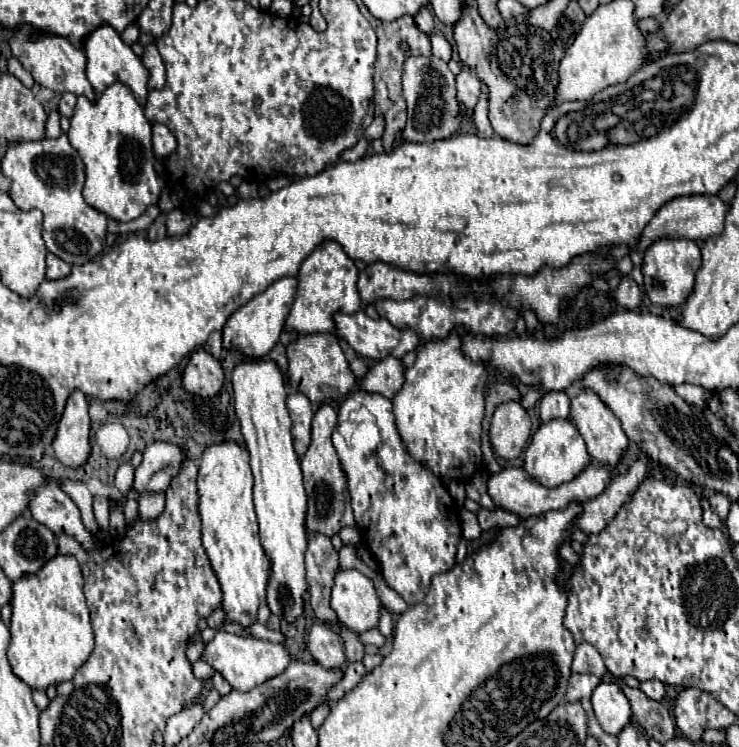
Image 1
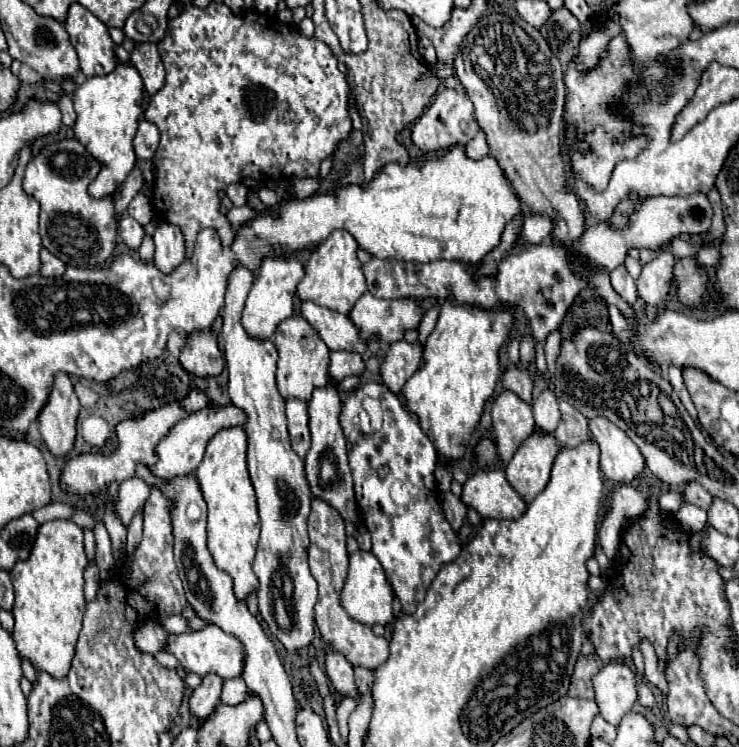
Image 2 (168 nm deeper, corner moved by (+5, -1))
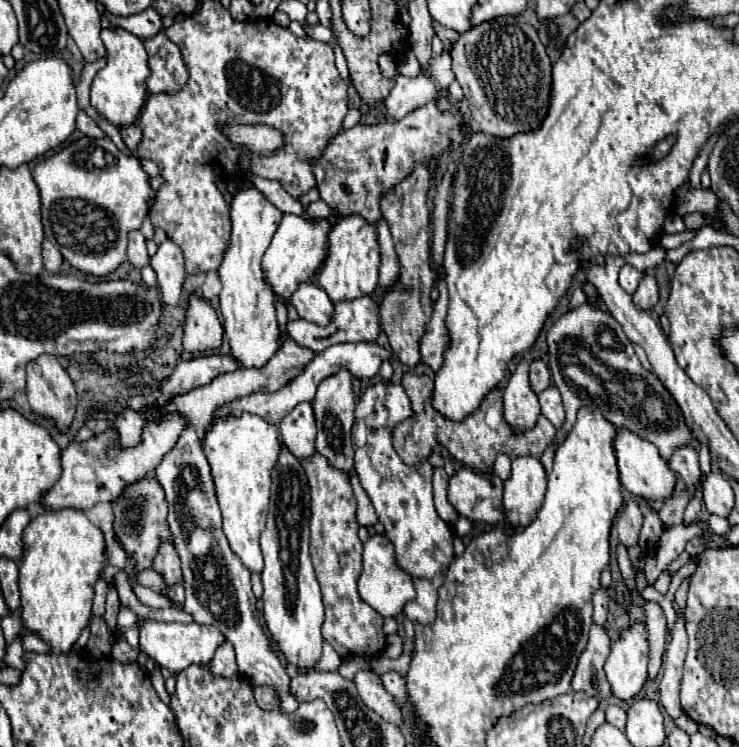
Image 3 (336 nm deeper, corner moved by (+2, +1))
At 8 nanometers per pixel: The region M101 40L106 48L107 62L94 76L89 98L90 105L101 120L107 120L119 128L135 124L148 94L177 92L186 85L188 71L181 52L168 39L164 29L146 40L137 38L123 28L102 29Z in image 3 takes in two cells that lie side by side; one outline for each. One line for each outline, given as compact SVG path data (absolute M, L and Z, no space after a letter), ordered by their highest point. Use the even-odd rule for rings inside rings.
M123 28L102 29L101 40L106 48L106 66L98 70L91 84L90 105L101 120L119 128L138 122L139 114L147 101L145 81L150 75L143 40Z
M165 30L143 40L143 44L150 70L145 81L148 94L177 92L183 88L188 79L188 71L178 46L168 39Z

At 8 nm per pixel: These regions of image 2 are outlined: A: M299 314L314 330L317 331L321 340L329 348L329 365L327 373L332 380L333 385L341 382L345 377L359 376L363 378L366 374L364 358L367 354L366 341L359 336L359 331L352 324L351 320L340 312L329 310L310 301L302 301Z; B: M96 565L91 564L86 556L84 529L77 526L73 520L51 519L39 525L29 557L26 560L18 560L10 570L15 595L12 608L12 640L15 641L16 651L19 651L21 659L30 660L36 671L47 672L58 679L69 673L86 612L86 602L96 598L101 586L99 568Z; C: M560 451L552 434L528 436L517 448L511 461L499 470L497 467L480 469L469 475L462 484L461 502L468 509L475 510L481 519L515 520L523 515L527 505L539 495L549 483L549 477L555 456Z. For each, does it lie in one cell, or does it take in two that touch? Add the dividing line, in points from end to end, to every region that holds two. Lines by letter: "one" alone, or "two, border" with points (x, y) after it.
A: two, border (330, 351), (345, 350), (363, 352), (365, 354)
B: two, border (90, 562), (84, 568), (82, 577), (84, 579), (82, 594), (86, 601)
C: two, border (503, 467), (506, 481), (527, 504)

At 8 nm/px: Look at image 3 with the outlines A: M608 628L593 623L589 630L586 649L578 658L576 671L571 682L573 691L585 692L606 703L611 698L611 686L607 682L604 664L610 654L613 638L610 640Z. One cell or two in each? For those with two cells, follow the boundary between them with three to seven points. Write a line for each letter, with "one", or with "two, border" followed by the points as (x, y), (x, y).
A: one

